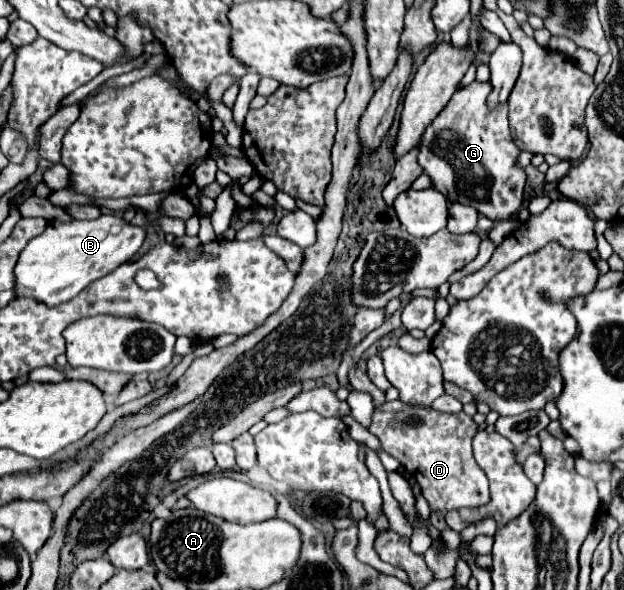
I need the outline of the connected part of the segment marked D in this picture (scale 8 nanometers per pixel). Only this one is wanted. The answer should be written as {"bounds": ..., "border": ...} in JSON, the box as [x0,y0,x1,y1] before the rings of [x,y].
{"bounds":[370,400,488,512],"border":[[[394,400],[374,410],[370,432],[376,434],[384,450],[416,478],[432,510],[448,512],[488,504],[488,478],[480,472],[472,456],[472,436],[476,436],[478,424],[464,412],[446,414],[428,406],[410,406]]]}

